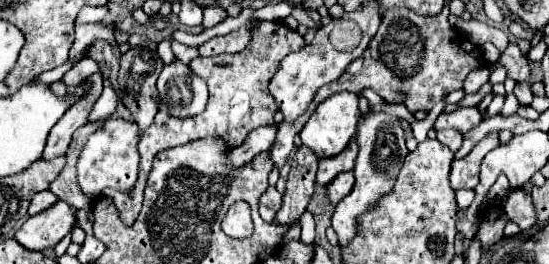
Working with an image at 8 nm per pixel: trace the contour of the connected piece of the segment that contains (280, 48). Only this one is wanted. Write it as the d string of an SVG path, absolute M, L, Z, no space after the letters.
M260 22L254 28L252 42L248 44L246 50L242 50L238 54L194 58L190 62L190 68L208 84L208 90L210 90L206 110L198 116L174 118L174 116L170 116L166 106L160 106L154 122L142 132L142 140L140 140L142 164L140 164L140 178L138 178L134 192L130 192L130 196L122 196L120 192L114 192L114 190L106 192L108 196L112 196L112 202L120 214L120 220L124 220L126 226L134 224L134 220L142 208L146 180L152 170L154 156L158 152L174 148L174 146L182 146L182 144L188 144L194 140L202 140L202 138L220 138L220 140L224 140L224 144L228 148L236 148L236 146L244 144L246 136L252 130L256 130L260 126L274 126L276 124L274 114L278 112L278 104L274 102L274 98L268 90L268 84L274 78L280 62L290 52L298 52L302 48L304 48L304 38L296 30L290 30L282 22Z

